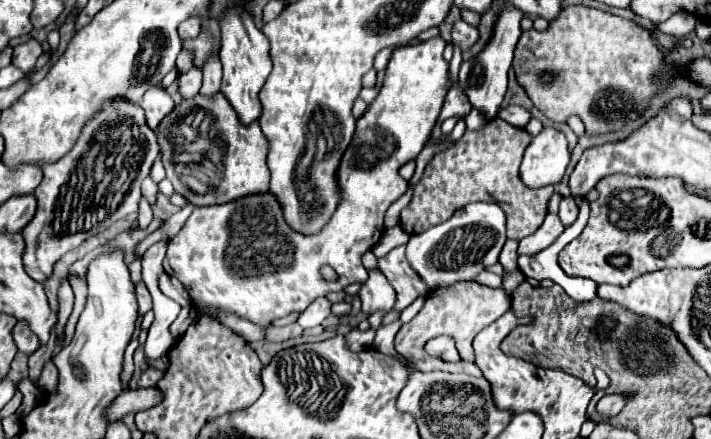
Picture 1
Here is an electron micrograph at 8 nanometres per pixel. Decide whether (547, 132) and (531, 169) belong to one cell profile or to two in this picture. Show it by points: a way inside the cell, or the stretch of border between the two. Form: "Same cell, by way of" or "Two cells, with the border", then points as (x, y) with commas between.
Same cell, by way of (550, 149)

